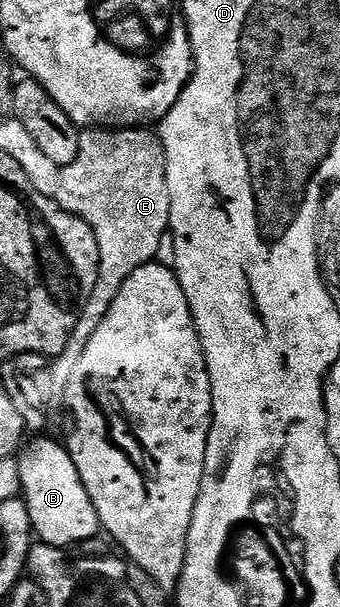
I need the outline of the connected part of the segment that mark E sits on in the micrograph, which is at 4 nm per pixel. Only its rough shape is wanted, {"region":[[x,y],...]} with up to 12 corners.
{"region":[[150,128],[82,134],[61,204],[99,244],[67,353],[171,227],[169,158]]}

